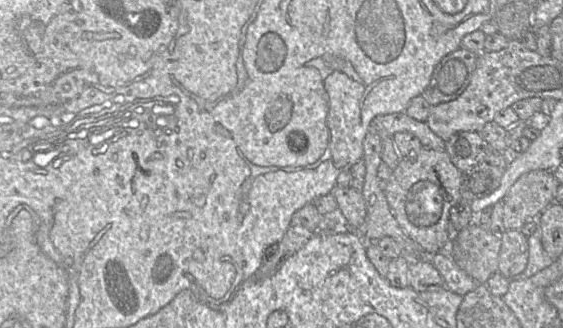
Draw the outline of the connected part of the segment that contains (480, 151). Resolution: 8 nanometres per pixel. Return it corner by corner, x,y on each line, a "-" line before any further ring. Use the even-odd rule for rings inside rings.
466,131
446,140
445,151
454,166
464,172
481,162
492,149
477,131

